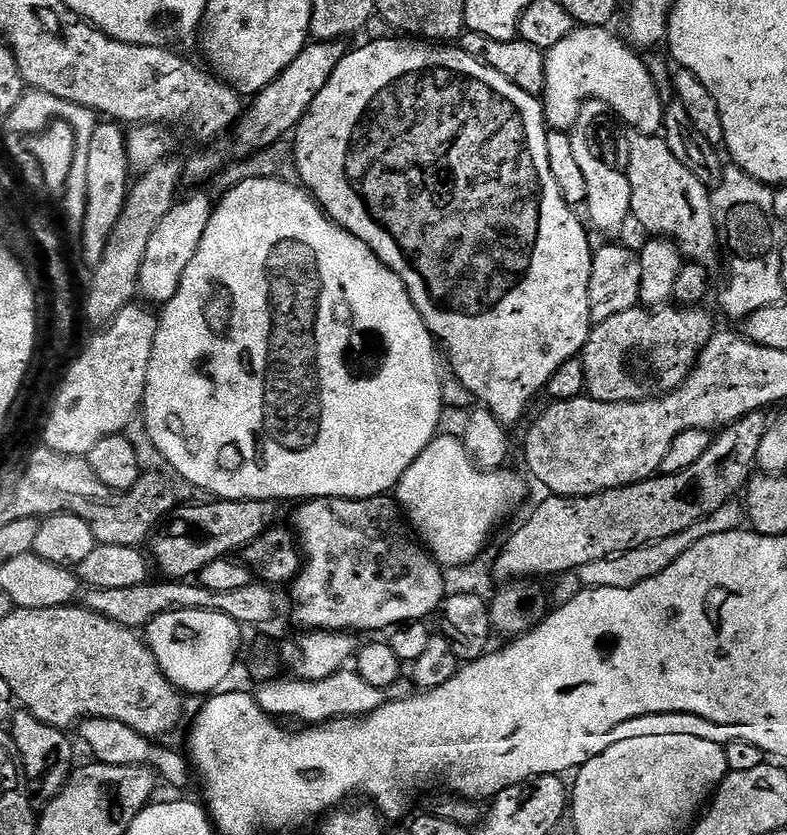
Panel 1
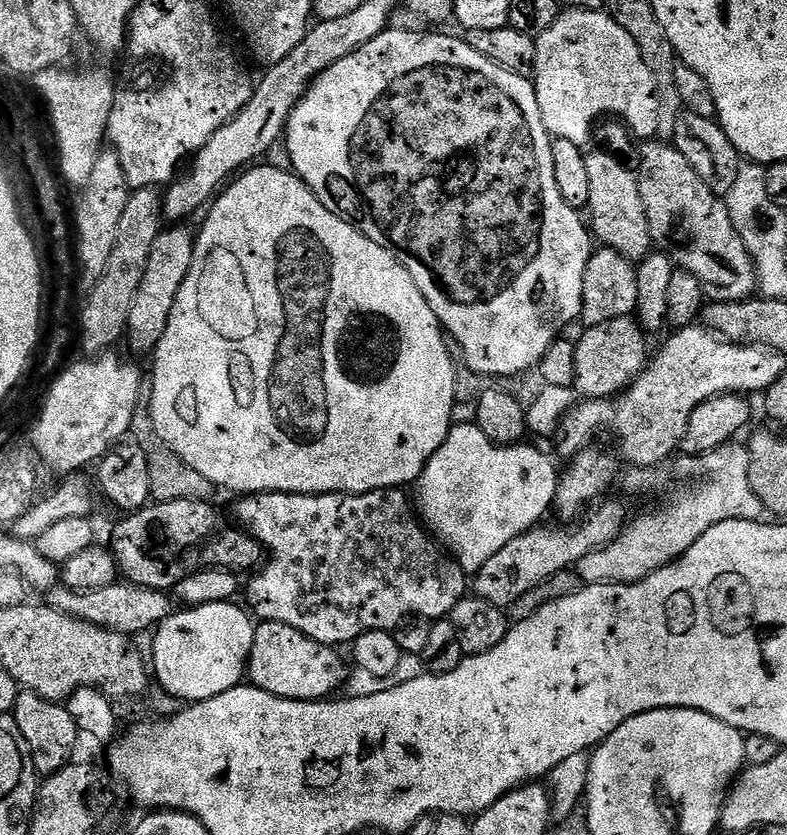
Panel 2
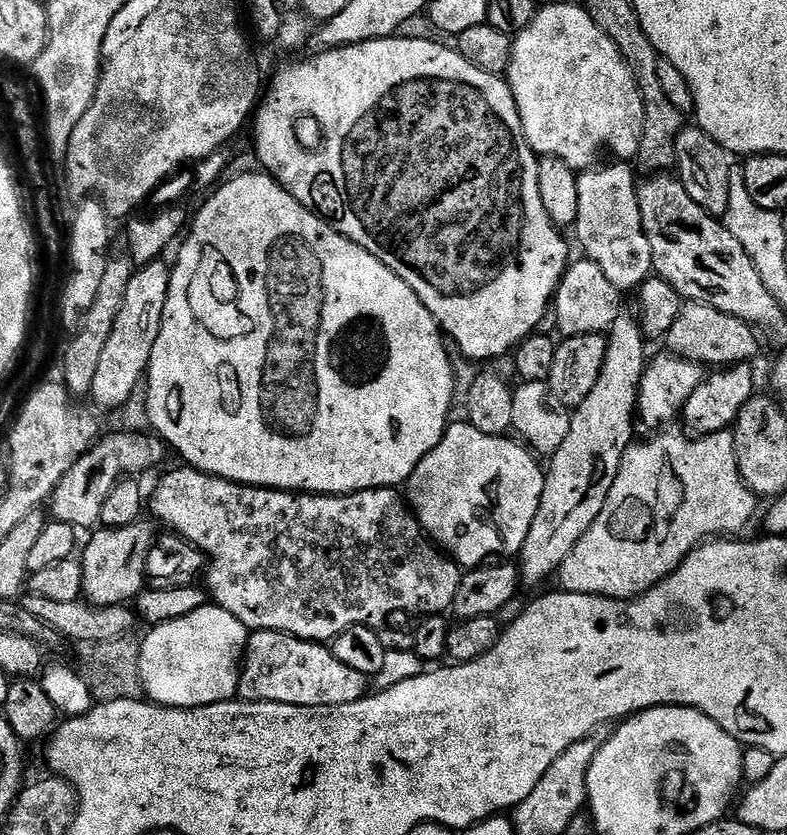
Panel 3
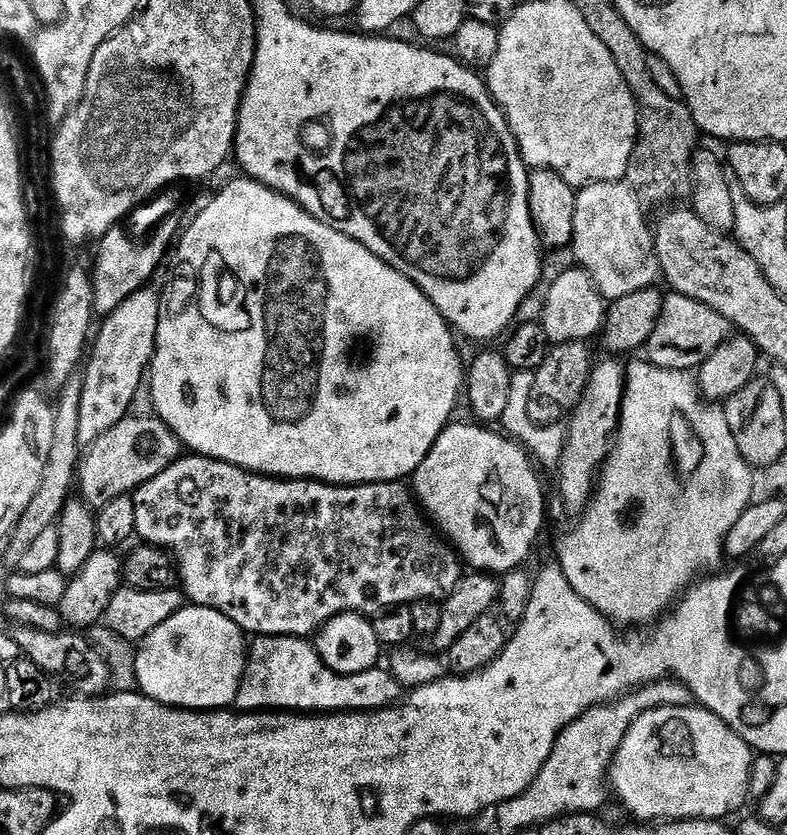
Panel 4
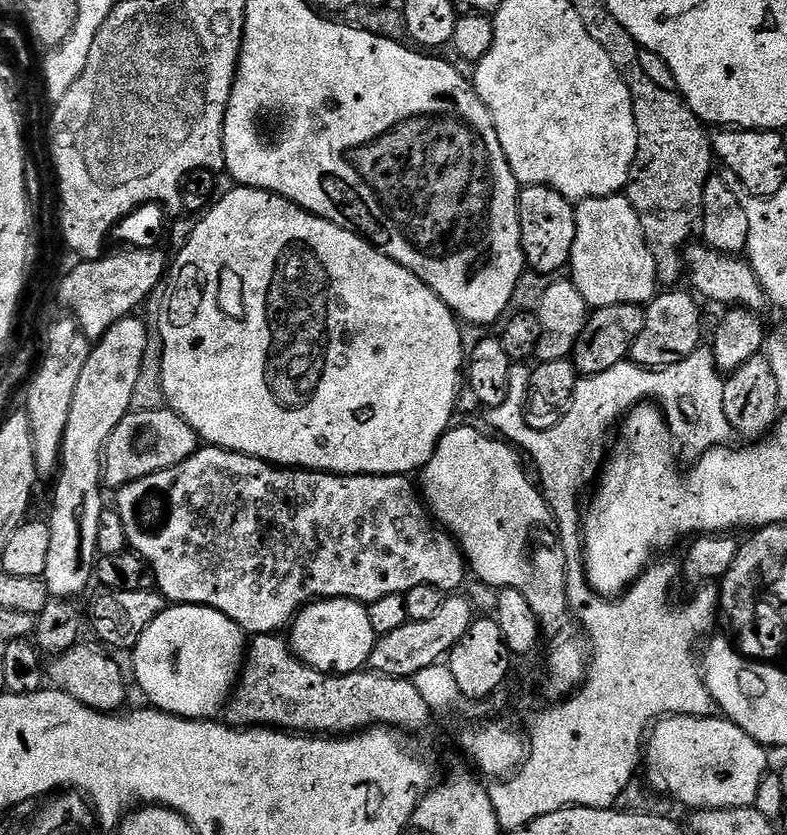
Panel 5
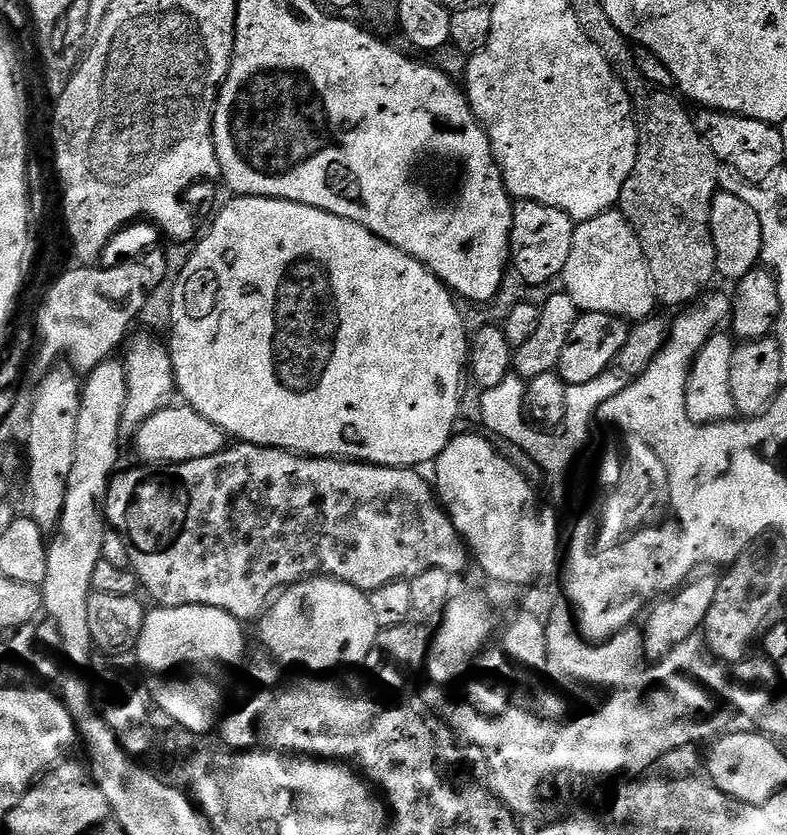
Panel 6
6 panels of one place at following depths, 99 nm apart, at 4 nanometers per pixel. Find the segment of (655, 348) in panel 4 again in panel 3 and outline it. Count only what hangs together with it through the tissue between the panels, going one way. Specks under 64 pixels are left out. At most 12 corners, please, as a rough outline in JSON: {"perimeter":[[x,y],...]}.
{"perimeter":[[705,304],[681,307],[667,351],[733,366],[760,352],[757,329]]}

